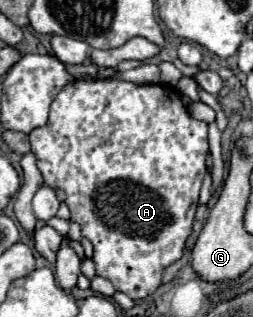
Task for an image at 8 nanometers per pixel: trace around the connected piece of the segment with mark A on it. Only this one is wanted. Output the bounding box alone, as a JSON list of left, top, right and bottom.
[30,80,208,300]

